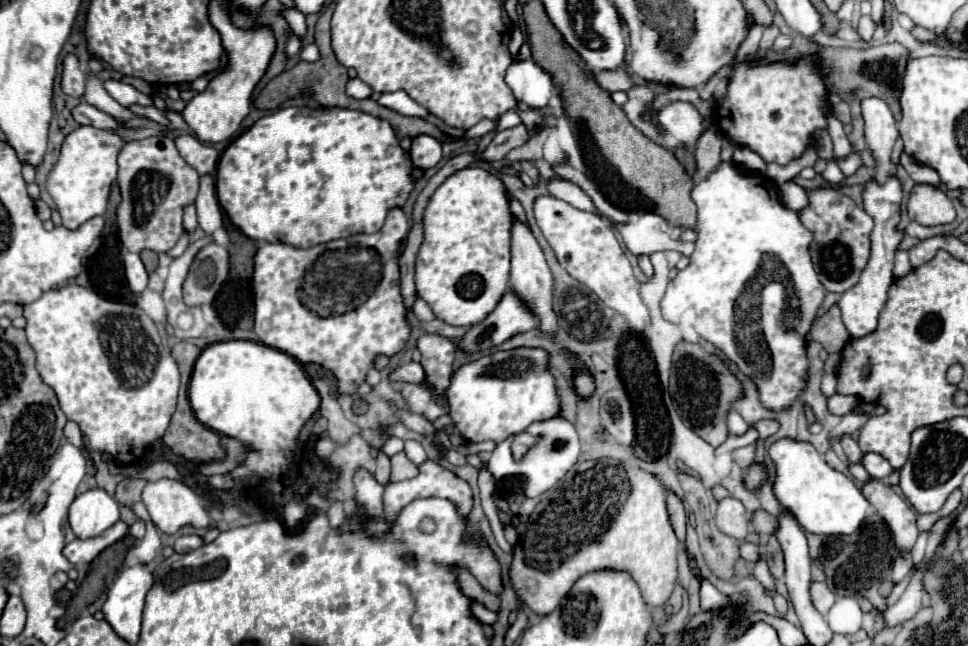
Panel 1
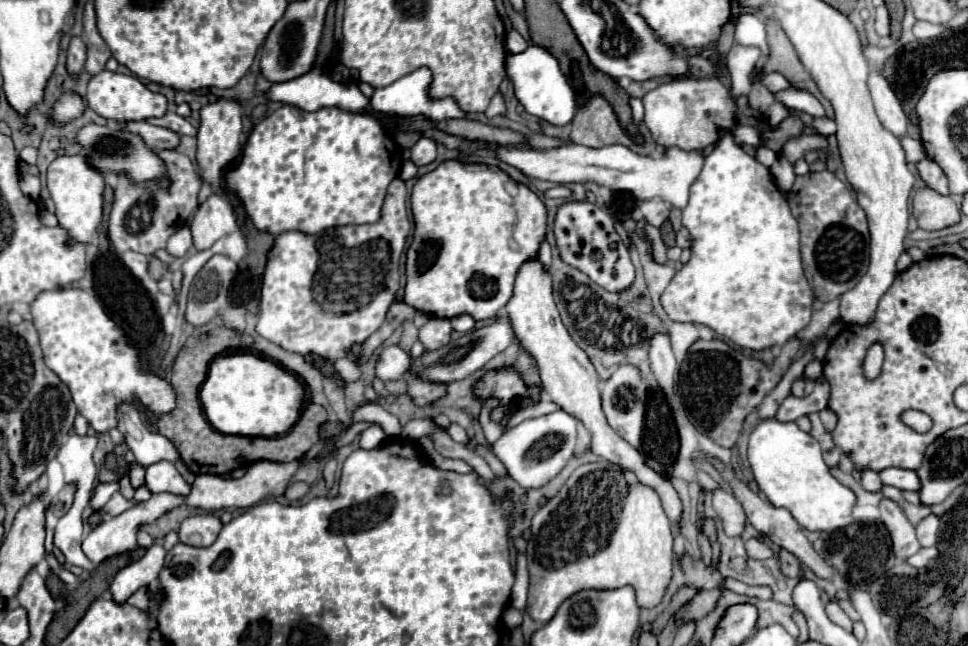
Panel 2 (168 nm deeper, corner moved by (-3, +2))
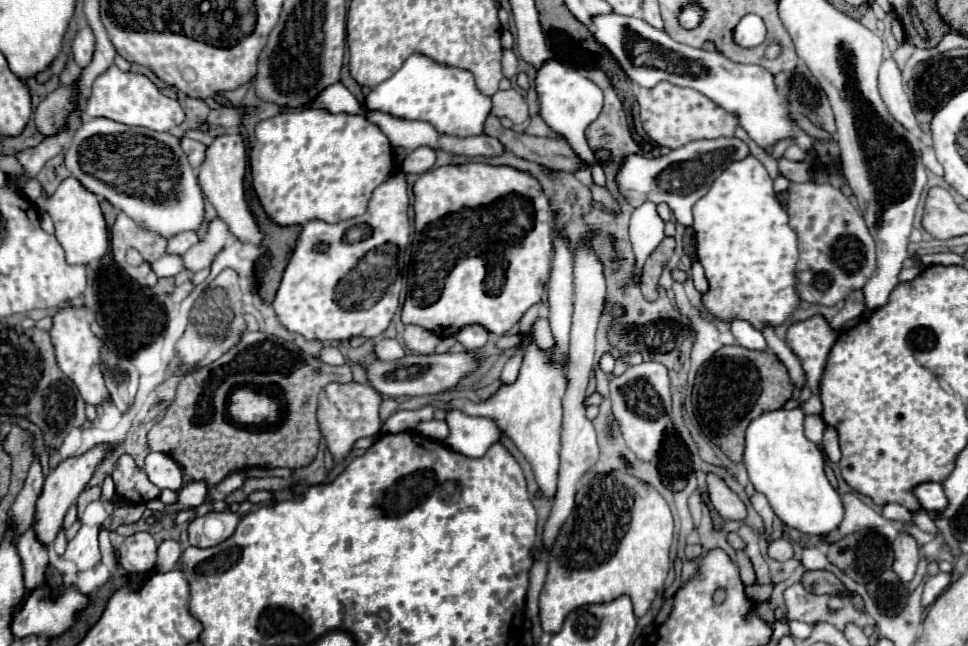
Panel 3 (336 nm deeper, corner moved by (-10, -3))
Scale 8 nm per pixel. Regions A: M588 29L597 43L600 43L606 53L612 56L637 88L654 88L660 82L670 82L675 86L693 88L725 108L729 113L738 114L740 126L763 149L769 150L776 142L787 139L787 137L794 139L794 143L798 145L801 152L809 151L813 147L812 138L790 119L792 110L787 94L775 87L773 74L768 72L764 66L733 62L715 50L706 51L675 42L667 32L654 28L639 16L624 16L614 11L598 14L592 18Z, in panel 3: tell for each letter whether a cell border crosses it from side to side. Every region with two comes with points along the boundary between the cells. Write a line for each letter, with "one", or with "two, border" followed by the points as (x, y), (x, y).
A: one

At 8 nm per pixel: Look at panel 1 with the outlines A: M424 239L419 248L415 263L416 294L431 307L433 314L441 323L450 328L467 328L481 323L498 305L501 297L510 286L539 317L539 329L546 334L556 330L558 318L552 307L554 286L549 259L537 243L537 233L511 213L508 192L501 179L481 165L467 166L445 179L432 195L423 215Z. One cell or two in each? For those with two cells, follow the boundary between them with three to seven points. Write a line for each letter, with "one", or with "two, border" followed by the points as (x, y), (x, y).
A: two, border (513, 215), (510, 224), (508, 285)

